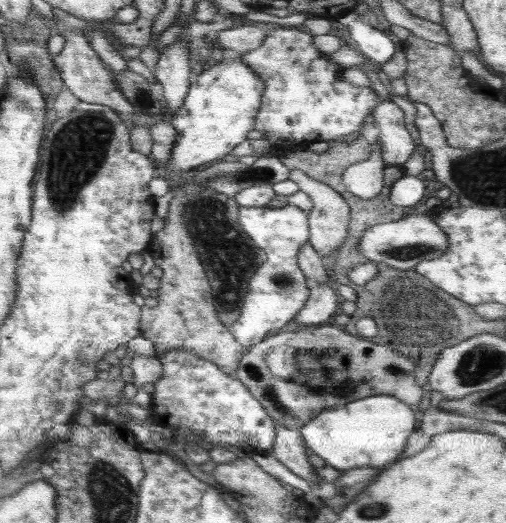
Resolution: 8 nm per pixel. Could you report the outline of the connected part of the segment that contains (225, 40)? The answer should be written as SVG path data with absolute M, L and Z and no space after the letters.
M254 22L235 24L229 29L217 32L213 37L214 44L222 49L236 50L243 56L243 54L261 46L270 27Z

